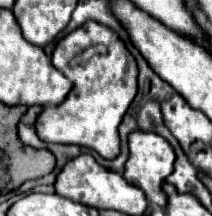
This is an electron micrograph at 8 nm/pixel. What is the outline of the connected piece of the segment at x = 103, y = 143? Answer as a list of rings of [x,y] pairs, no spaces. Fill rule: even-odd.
[[[87,22],[85,26],[79,26],[59,40],[53,50],[51,64],[73,82],[73,88],[61,104],[43,108],[35,122],[37,136],[47,144],[53,142],[85,146],[95,150],[99,156],[113,160],[119,154],[119,122],[137,94],[137,64],[131,52],[113,30],[97,22]],[[93,44],[105,44],[109,48],[109,54],[91,58],[87,64],[79,66],[79,70],[69,68],[69,60]]]

